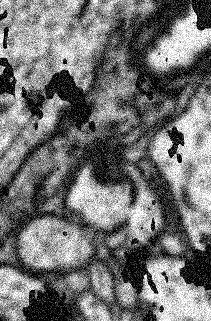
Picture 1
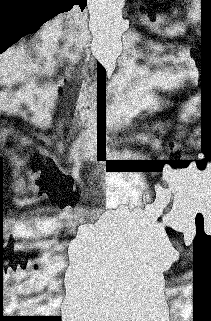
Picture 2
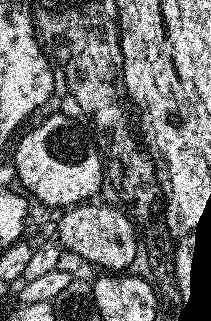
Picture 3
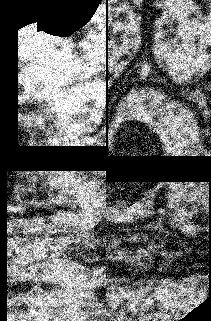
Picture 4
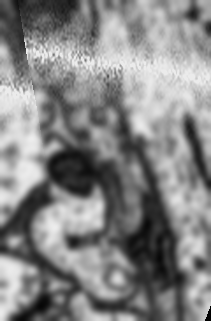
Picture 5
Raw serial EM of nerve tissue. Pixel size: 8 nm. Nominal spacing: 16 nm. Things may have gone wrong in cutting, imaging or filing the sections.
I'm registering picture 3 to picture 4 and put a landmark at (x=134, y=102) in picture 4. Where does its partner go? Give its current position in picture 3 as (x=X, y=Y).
(x=29, y=154)

